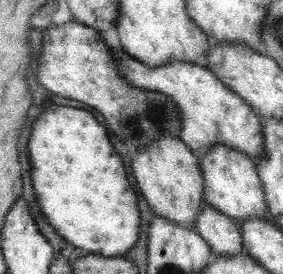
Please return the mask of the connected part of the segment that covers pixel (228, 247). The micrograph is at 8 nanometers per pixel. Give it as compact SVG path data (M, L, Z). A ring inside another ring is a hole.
M208 203L204 204L196 230L212 247L213 254L236 256L243 251L239 226L228 215L213 210Z

